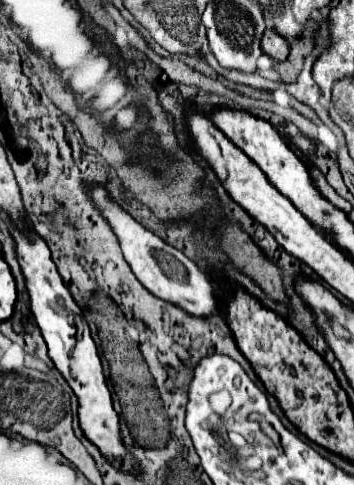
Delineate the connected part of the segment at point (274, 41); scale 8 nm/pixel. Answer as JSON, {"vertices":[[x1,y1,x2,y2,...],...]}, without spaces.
{"vertices":[[266,28,262,36,262,52,272,56,274,60,284,60,290,54,290,46,284,40,284,36,280,36,274,28]]}

